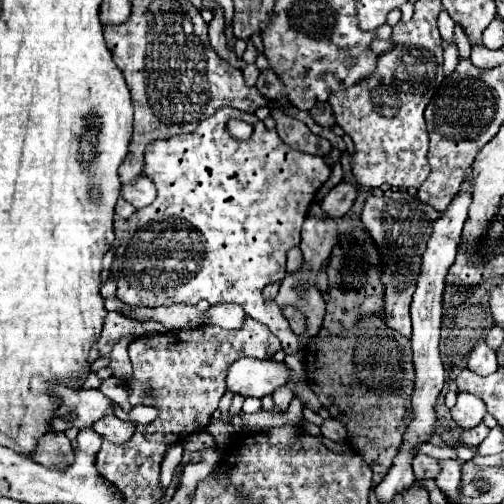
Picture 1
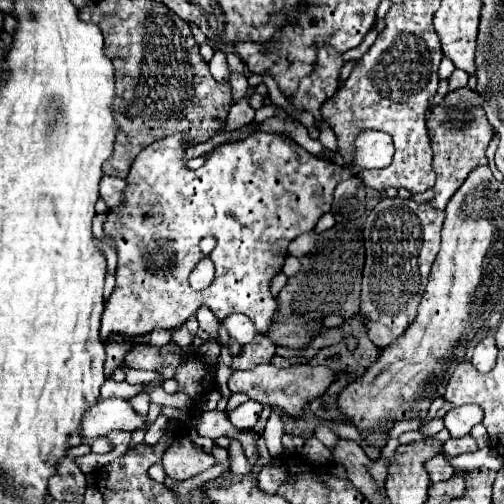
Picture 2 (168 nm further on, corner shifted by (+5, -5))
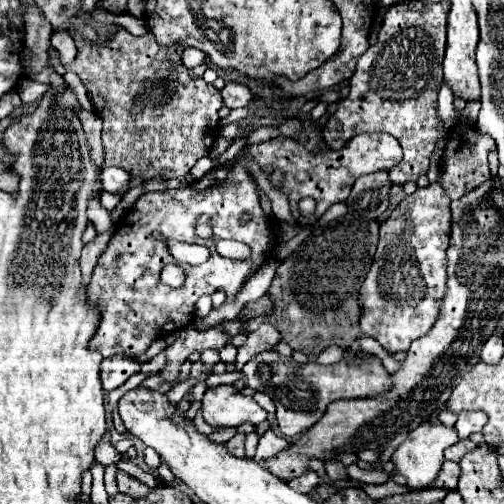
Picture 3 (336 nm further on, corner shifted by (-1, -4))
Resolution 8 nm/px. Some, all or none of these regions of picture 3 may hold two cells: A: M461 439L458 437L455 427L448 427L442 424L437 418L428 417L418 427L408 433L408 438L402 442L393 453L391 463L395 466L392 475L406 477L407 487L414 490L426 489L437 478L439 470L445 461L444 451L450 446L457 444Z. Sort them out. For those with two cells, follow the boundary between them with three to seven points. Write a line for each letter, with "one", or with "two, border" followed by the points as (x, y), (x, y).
A: one

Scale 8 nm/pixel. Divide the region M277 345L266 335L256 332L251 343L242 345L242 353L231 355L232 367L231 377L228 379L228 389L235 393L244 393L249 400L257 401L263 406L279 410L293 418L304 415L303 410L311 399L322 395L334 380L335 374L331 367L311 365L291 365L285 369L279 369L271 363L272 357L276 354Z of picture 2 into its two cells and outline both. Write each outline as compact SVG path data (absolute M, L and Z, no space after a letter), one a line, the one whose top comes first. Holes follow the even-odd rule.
M256 332L251 343L242 345L242 353L231 355L230 367L232 371L247 371L256 365L271 363L276 354L276 347L269 337Z
M272 363L256 365L247 371L233 371L228 379L228 389L235 393L244 393L249 400L257 401L263 406L279 410L293 418L304 415L303 410L311 399L322 395L334 380L335 374L331 367L311 366L311 365L291 365L285 369L279 369Z

